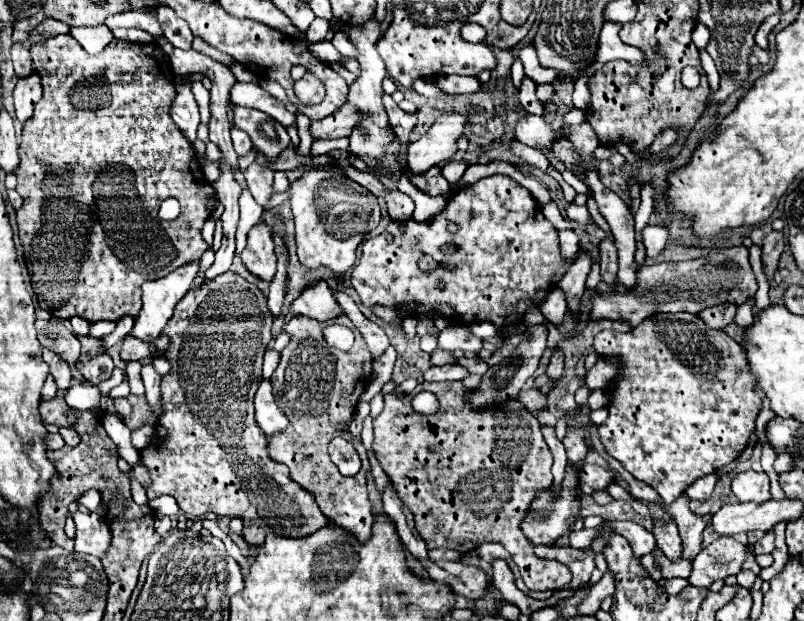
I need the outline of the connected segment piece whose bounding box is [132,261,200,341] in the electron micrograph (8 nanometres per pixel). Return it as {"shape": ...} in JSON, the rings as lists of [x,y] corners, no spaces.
{"shape":[[[198,261],[186,263],[164,279],[148,281],[142,285],[142,309],[136,317],[132,335],[142,341],[154,341],[162,333],[164,325],[172,317],[176,303],[192,287],[192,281],[198,273],[198,265]]]}

